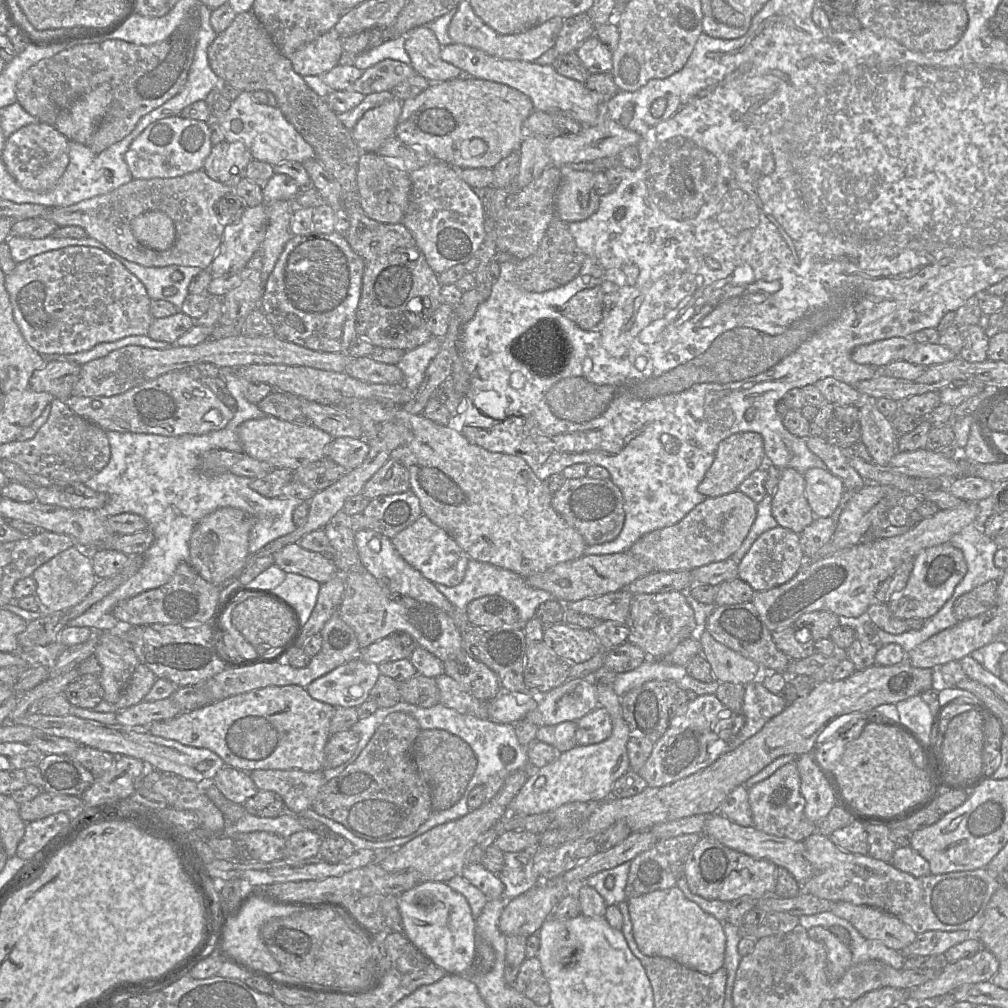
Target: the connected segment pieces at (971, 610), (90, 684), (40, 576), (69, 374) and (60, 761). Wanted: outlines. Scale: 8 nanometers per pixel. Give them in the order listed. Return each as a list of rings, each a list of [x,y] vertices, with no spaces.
[[[990,580],[961,595],[954,603],[953,613],[958,622],[978,617],[996,604],[999,580]]]
[[[82,674],[65,688],[63,695],[73,706],[93,709],[103,700],[103,693],[99,676]]]
[[[72,546],[38,567],[33,578],[36,596],[41,607],[49,613],[59,612],[79,604],[91,592],[97,577],[93,572],[90,553],[79,546]]]
[[[67,361],[47,362],[44,368],[32,373],[29,386],[35,392],[48,392],[54,398],[65,402],[72,396],[72,389],[79,378],[81,366]]]
[[[43,755],[38,768],[43,779],[41,791],[50,794],[81,797],[95,780],[90,771],[66,755]]]

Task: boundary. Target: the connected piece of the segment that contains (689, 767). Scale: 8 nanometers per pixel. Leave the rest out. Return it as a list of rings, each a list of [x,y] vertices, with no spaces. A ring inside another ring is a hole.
[[[760,679],[745,685],[742,715],[730,710],[715,694],[698,696],[689,701],[682,715],[670,722],[665,733],[655,742],[651,755],[638,774],[649,787],[662,787],[685,778],[711,765],[724,753],[737,748],[760,731],[771,718],[781,713],[787,705],[782,695],[768,691]]]

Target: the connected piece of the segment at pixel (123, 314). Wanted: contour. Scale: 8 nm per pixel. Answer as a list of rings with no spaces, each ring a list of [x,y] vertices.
[[[68,246],[33,256],[5,277],[14,320],[40,355],[73,354],[131,335],[147,335],[154,318],[143,283],[99,248]]]

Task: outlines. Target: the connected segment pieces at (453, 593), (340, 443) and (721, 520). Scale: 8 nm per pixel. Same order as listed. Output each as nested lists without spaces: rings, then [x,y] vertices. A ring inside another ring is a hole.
[[[470,559],[464,579],[459,585],[448,587],[443,584],[435,584],[435,586],[461,612],[465,612],[468,604],[475,599],[491,595],[501,596],[511,602],[518,610],[521,624],[535,617],[540,604],[555,599],[548,591],[529,586],[525,582],[525,578],[510,570],[473,559]]]
[[[337,437],[333,438],[326,447],[325,457],[341,465],[349,472],[364,462],[369,451],[370,447],[363,439]]]
[[[739,489],[706,498],[680,522],[639,538],[627,551],[653,566],[654,571],[692,571],[730,558],[746,539],[755,519],[757,503]]]

